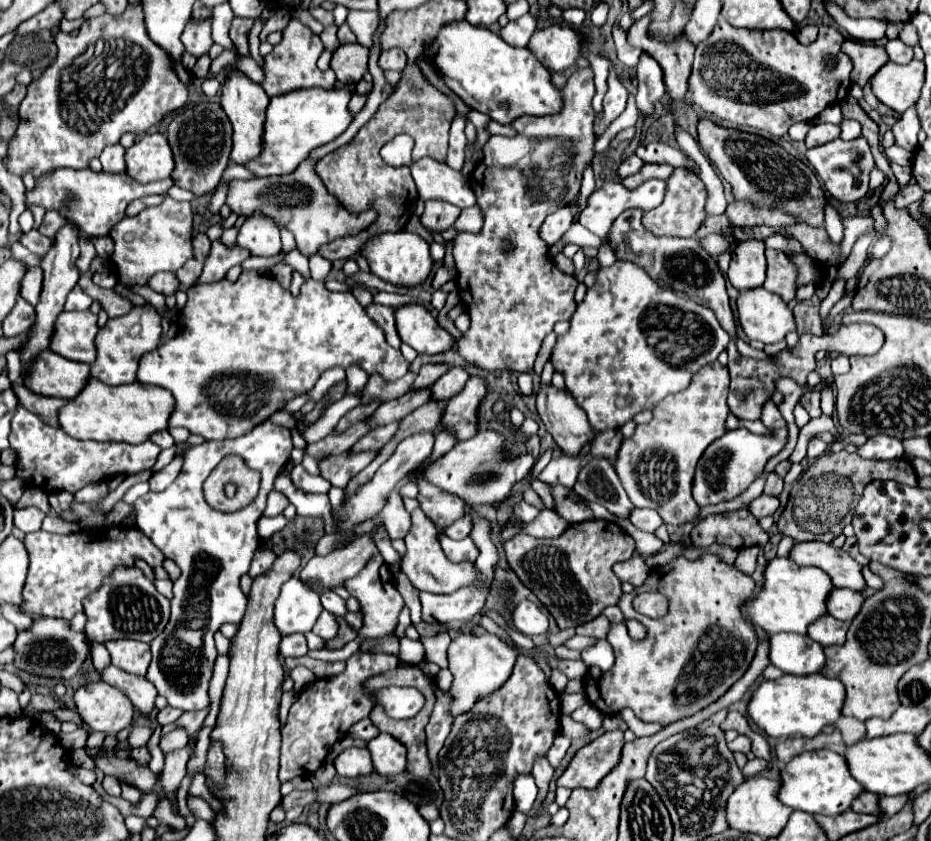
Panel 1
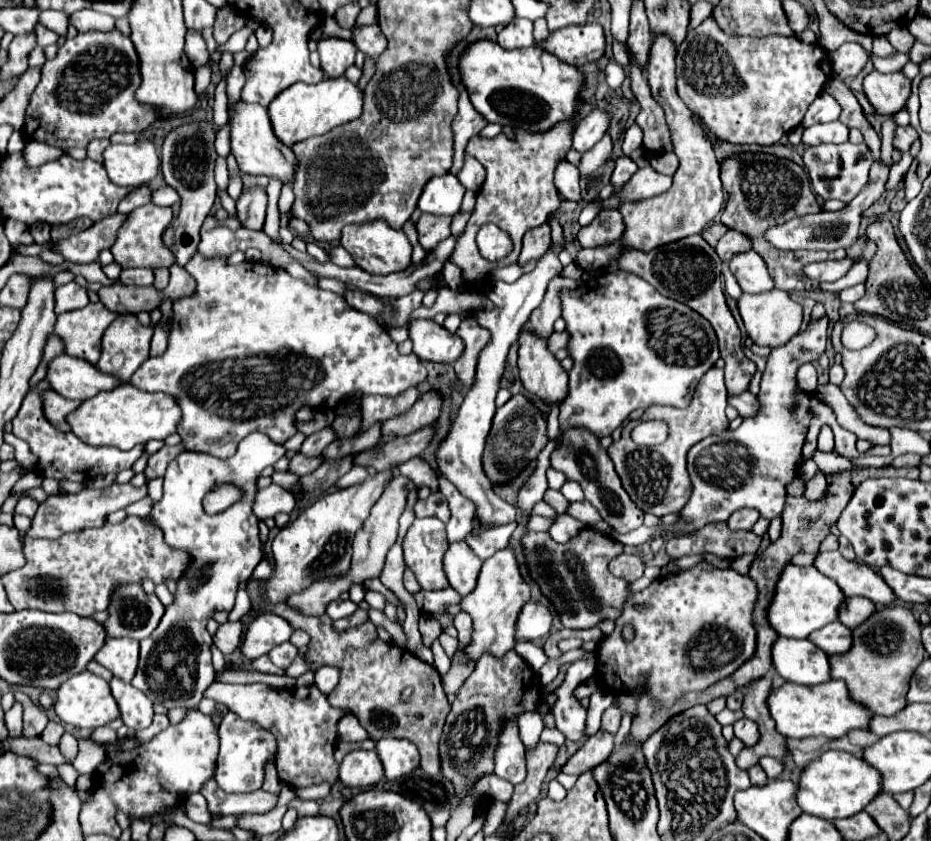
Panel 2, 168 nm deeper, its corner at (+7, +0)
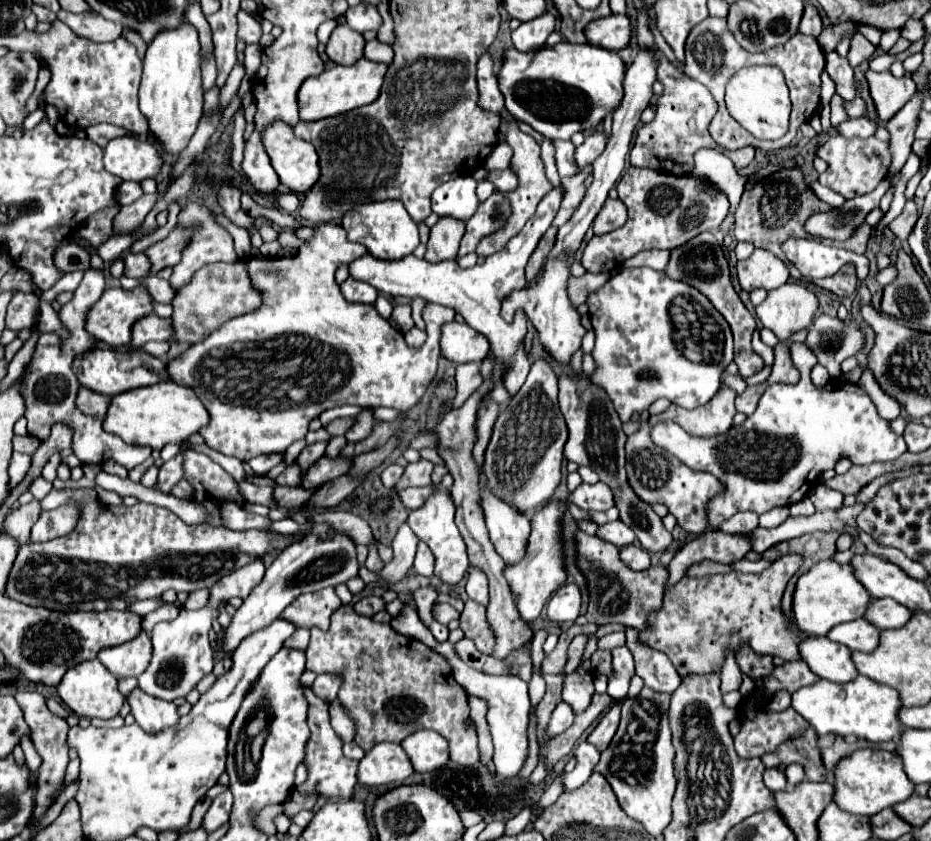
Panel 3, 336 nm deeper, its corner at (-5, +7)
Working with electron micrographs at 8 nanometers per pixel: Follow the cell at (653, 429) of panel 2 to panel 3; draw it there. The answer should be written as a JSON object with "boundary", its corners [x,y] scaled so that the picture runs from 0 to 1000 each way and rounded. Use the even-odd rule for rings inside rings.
{"boundary":[[[865,407],[850,409],[850,426],[856,440],[860,442],[860,452],[856,457],[824,459],[822,468],[815,476],[811,492],[807,492],[796,507],[787,507],[779,516],[772,516],[766,521],[740,518],[725,502],[708,502],[699,511],[701,526],[710,530],[712,535],[716,535],[719,540],[723,540],[740,556],[762,561],[777,573],[789,571],[789,609],[807,606],[811,611],[820,611],[832,602],[847,602],[847,599],[863,595],[867,585],[873,580],[873,576],[880,571],[882,561],[897,556],[897,552],[903,545],[910,545],[916,552],[933,554],[938,549],[957,549],[974,535],[970,518],[963,518],[957,511],[955,499],[944,495],[933,468],[927,466],[921,457],[905,449],[905,452],[895,452],[884,461],[878,461],[871,454],[869,442],[875,435],[878,426],[865,411]]]}

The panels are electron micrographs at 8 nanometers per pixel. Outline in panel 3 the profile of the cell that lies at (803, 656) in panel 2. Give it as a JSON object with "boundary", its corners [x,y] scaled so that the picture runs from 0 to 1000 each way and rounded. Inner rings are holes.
{"boundary":[[[871,756],[871,759],[863,761],[858,766],[858,775],[860,775],[860,782],[869,790],[869,794],[878,804],[882,804],[890,811],[908,813],[923,804],[916,785],[914,785],[914,773],[905,766],[893,763],[888,756],[886,759]]]}

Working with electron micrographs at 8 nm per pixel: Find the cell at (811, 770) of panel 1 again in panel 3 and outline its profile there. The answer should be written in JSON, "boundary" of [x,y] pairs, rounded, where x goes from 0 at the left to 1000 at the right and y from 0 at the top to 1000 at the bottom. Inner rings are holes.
{"boundary":[[[921,892],[914,899],[905,901],[897,916],[897,946],[895,954],[899,954],[905,963],[914,968],[925,970],[938,970],[951,961],[957,961],[976,946],[983,944],[983,932],[976,930],[968,901],[963,901],[961,894],[951,892]]]}

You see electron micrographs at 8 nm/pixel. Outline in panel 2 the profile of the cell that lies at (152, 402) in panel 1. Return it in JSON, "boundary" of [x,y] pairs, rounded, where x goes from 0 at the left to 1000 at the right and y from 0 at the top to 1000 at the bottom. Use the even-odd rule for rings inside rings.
{"boundary":[[[134,455],[117,467],[106,467],[89,482],[83,484],[83,491],[74,491],[72,503],[76,512],[96,529],[121,529],[128,534],[141,534],[154,529],[160,522],[177,522],[188,515],[188,505],[194,498],[194,486],[188,474],[179,467],[160,467],[149,465],[147,460]]]}

